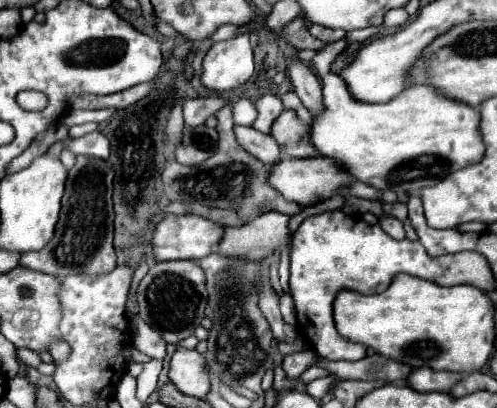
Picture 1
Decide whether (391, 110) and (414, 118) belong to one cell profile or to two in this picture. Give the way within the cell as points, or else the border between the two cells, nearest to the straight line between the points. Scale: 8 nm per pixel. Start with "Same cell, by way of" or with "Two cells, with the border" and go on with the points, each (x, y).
Same cell, by way of (402, 115)

